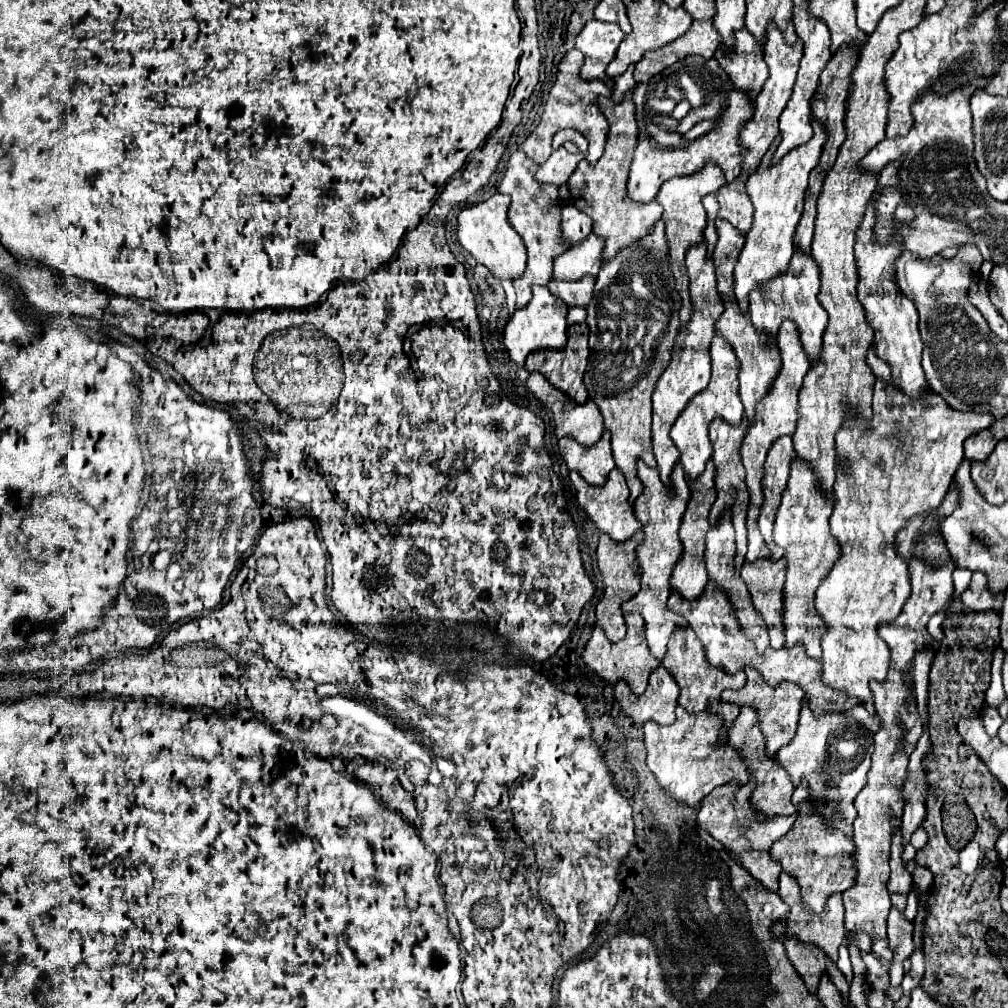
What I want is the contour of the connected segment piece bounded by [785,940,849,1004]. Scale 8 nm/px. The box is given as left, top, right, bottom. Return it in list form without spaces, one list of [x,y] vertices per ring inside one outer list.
[[[785,940],[785,948],[787,948],[787,956],[789,956],[793,968],[797,970],[797,974],[801,976],[801,980],[805,982],[809,992],[815,992],[821,976],[829,974],[831,982],[841,992],[841,998],[845,1000],[845,1004],[849,1002],[847,1000],[849,984],[843,976],[843,972],[819,948],[815,948],[813,944],[801,944],[797,940]]]

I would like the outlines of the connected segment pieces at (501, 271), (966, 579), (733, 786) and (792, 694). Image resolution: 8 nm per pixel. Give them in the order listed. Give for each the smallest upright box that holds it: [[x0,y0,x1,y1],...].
[[457,194,525,280],[951,567,972,602],[697,782,797,892],[721,668,803,758]]

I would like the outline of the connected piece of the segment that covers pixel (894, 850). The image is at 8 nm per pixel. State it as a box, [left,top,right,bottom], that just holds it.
[887,828,913,894]

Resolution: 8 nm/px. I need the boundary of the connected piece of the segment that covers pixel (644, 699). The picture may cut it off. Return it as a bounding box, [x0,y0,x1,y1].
[613,666,679,726]

